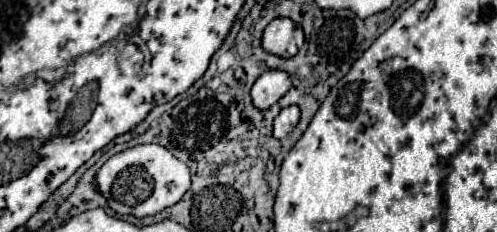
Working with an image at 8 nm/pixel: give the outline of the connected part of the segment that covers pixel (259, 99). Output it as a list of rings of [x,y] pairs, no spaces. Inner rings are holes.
[[[269,69],[265,71],[253,85],[251,97],[257,109],[269,109],[277,103],[291,87],[291,77],[283,69]]]

